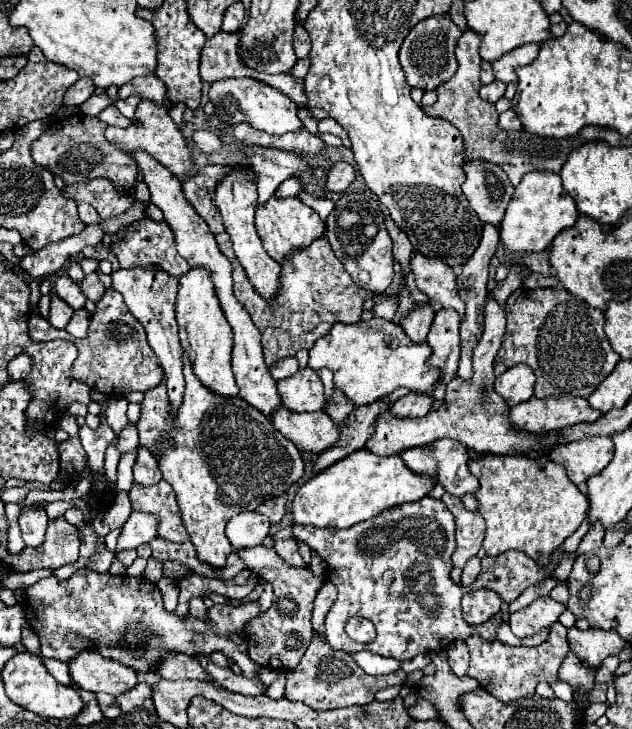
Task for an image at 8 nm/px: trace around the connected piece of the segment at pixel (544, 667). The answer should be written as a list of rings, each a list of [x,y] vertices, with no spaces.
[[[559,621],[549,627],[547,641],[537,647],[509,647],[509,645],[501,645],[499,641],[487,643],[487,641],[481,641],[479,637],[469,637],[465,643],[471,653],[467,675],[475,677],[483,689],[487,689],[491,695],[495,695],[503,703],[511,703],[529,693],[535,693],[535,685],[539,681],[555,683],[559,665],[563,657],[569,653],[567,629]]]

